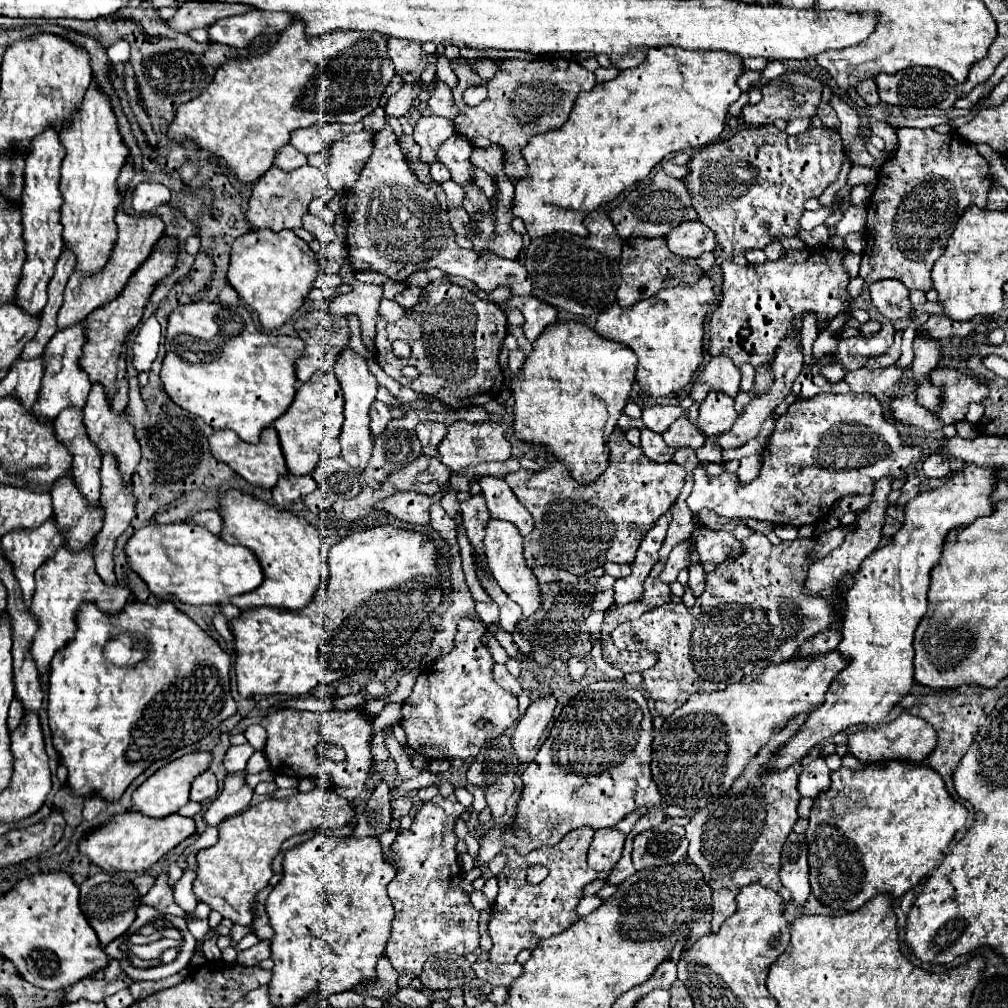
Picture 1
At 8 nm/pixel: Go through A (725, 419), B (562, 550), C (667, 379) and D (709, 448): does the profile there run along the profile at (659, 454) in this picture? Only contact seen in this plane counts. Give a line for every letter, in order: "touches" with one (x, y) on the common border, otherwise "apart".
A: apart
B: touches (650, 459)
C: apart
D: apart

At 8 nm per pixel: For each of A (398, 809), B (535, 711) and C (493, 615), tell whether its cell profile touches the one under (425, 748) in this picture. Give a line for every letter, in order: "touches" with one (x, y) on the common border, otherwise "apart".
A: apart
B: touches (514, 724)
C: touches (483, 622)

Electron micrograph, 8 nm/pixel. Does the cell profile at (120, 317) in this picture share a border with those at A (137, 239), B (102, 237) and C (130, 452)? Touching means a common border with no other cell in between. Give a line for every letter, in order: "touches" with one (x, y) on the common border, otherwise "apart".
A: touches (127, 280)
B: apart
C: touches (107, 399)

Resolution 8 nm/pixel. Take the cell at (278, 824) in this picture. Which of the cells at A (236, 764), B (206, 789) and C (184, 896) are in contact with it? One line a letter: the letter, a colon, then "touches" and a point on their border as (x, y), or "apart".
A: apart
B: apart
C: touches (196, 875)

